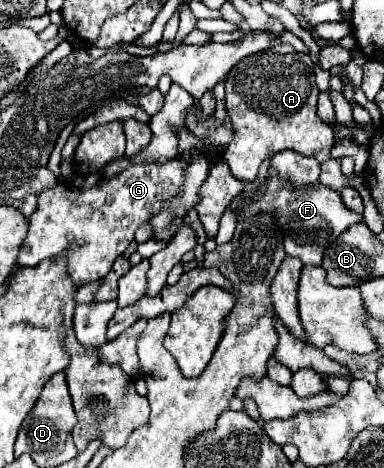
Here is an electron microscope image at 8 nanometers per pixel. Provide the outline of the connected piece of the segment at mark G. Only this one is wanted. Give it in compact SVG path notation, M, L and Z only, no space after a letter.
M174 156L162 164L154 164L154 162L152 164L130 164L126 170L118 172L114 178L102 178L92 188L80 190L80 194L76 194L76 188L72 184L58 180L58 186L38 194L38 208L30 216L30 228L28 228L28 236L22 244L22 250L18 252L18 264L20 266L36 266L44 258L50 258L50 256L62 254L64 250L70 250L70 256L68 256L70 266L68 268L70 268L70 274L72 274L76 286L82 286L86 282L106 276L110 272L110 266L114 264L114 260L134 240L134 232L142 224L150 222L150 218L154 214L158 214L162 210L162 206L180 192L180 188L184 186L184 180L186 180L184 172L188 166L190 164L186 162L186 156Z

